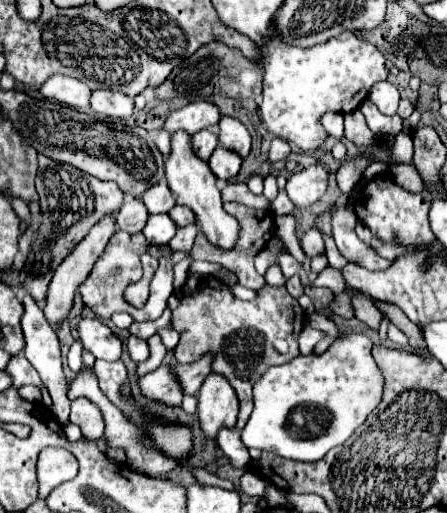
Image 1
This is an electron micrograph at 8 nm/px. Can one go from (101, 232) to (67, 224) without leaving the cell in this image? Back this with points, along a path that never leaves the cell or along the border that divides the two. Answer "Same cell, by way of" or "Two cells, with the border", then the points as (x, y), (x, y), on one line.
Two cells, with the border (52, 277), (59, 264), (62, 264), (63, 260), (73, 252), (75, 246), (83, 240), (89, 233), (89, 230), (106, 215), (113, 215)

